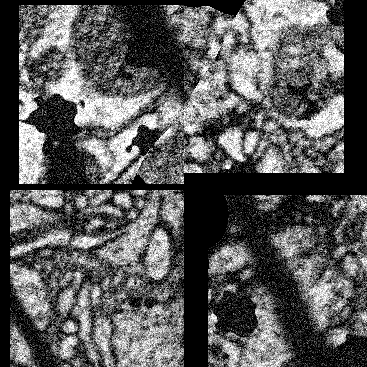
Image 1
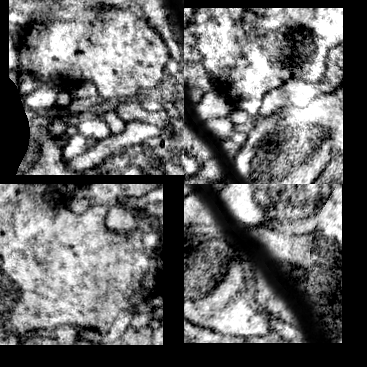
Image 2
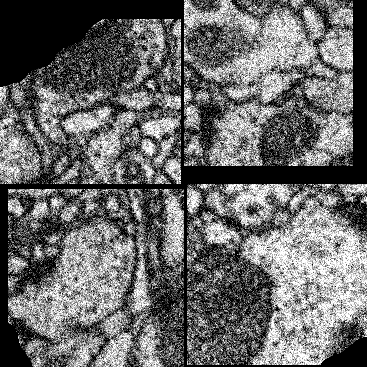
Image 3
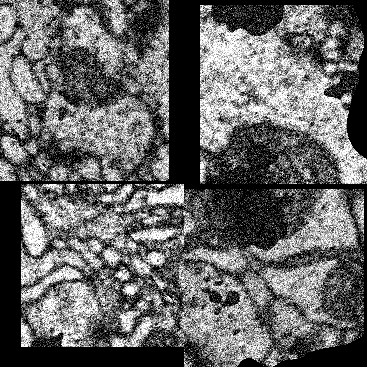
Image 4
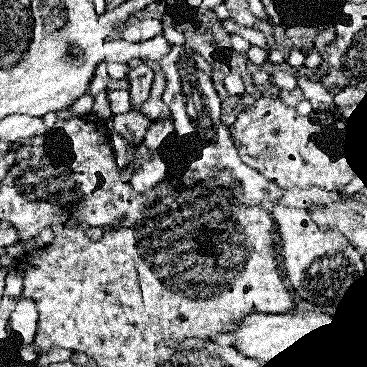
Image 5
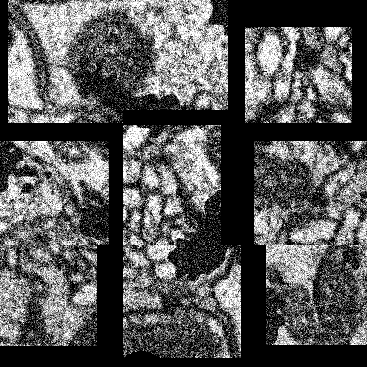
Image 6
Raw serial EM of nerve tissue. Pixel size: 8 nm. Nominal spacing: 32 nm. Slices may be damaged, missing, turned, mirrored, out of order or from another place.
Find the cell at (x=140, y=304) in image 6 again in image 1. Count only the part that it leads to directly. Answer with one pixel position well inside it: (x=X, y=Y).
(x=159, y=255)

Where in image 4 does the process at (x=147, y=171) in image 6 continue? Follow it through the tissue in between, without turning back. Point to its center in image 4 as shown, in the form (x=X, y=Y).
(x=112, y=174)

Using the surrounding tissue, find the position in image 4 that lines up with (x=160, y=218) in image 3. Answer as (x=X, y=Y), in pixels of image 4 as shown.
(x=172, y=210)

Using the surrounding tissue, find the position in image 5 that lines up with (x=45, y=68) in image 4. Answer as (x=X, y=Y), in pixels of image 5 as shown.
(x=18, y=149)

